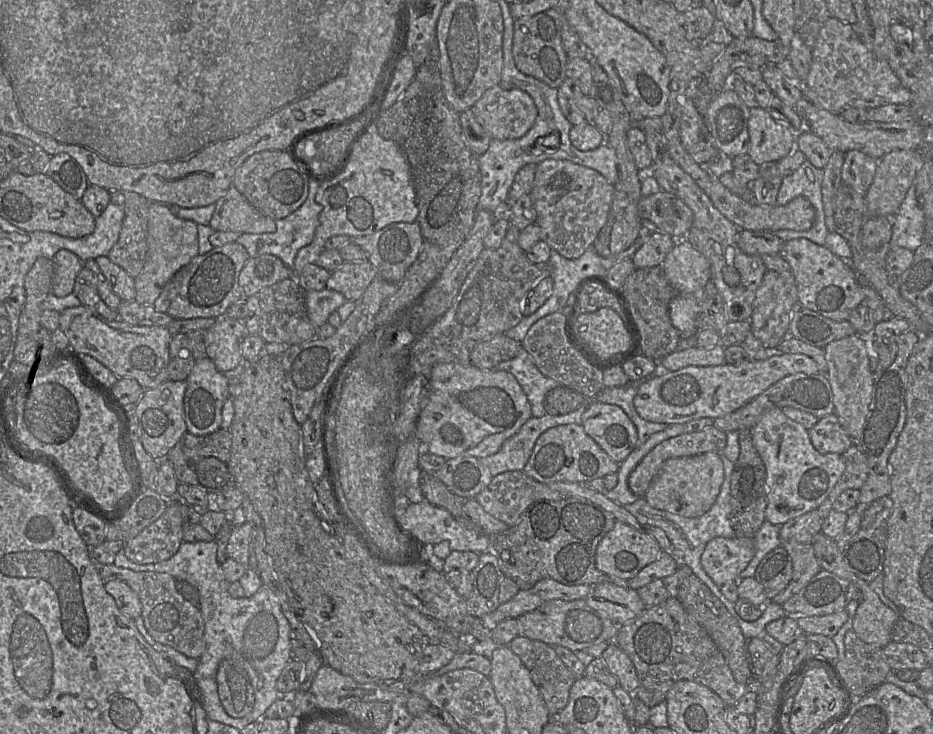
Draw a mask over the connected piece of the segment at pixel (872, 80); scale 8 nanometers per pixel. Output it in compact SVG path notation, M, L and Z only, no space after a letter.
M830 17L821 28L811 54L808 75L798 84L804 97L816 107L840 114L848 107L873 109L887 104L910 104L909 89L886 61L874 56L852 25Z

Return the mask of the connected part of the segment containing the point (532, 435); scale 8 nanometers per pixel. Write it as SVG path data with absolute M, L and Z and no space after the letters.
M586 400L585 404L569 414L546 414L540 418L532 416L515 435L503 443L497 453L478 459L489 469L493 477L507 471L523 471L539 436L559 425L581 425L582 415L591 402L592 400Z

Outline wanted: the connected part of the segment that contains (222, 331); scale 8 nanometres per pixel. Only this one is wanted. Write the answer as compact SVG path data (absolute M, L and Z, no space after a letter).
M229 317L215 318L215 324L209 329L210 344L207 356L214 362L220 372L236 368L244 358L241 342L247 335L244 320Z

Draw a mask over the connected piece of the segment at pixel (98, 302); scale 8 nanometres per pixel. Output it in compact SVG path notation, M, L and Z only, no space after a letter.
M83 267L78 273L73 294L81 301L81 304L94 309L108 320L121 320L118 310L107 306L98 293L98 282L103 279L96 276L92 271Z

